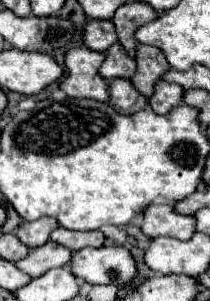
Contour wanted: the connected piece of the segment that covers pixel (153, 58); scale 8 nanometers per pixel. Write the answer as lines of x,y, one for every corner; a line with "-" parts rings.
138,45
136,63
138,63
138,69
130,81
142,95
150,97
154,93
156,81
170,69
170,65
166,63
166,57
162,55
162,51
150,45

